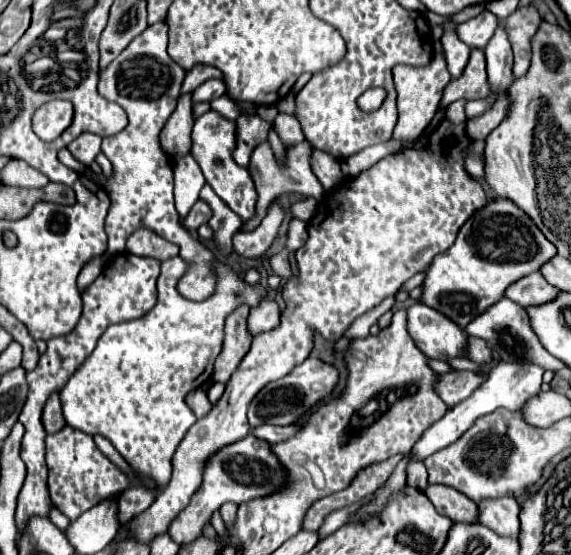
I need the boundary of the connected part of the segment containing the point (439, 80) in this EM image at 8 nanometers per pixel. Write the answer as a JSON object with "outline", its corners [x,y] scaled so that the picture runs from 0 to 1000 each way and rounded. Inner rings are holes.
{"outline":[[[760,95],[760,103],[753,106],[750,117],[739,121],[722,121],[722,117],[694,117],[687,124],[690,132],[690,153],[694,153],[694,168],[697,168],[697,225],[690,232],[690,250],[729,250],[753,222],[753,214],[760,211],[771,175],[774,175],[774,160],[785,153],[785,146],[792,142],[785,124],[781,124],[781,110],[778,99]]]}

